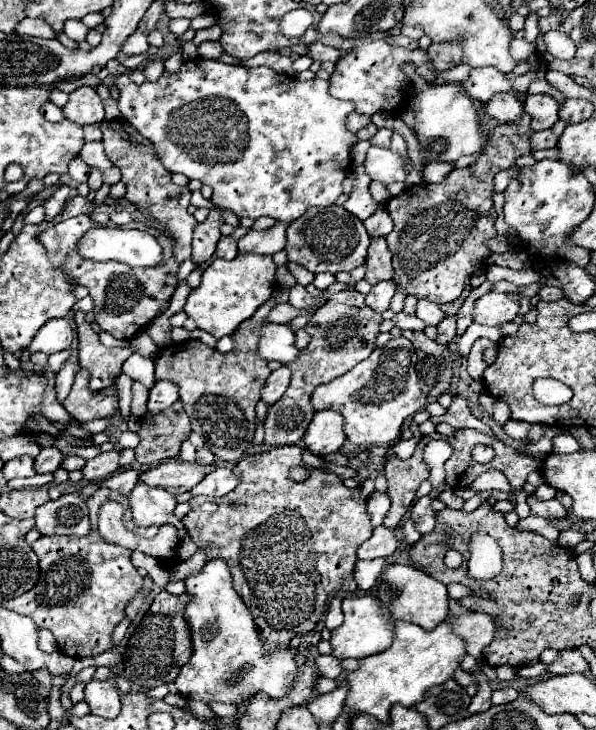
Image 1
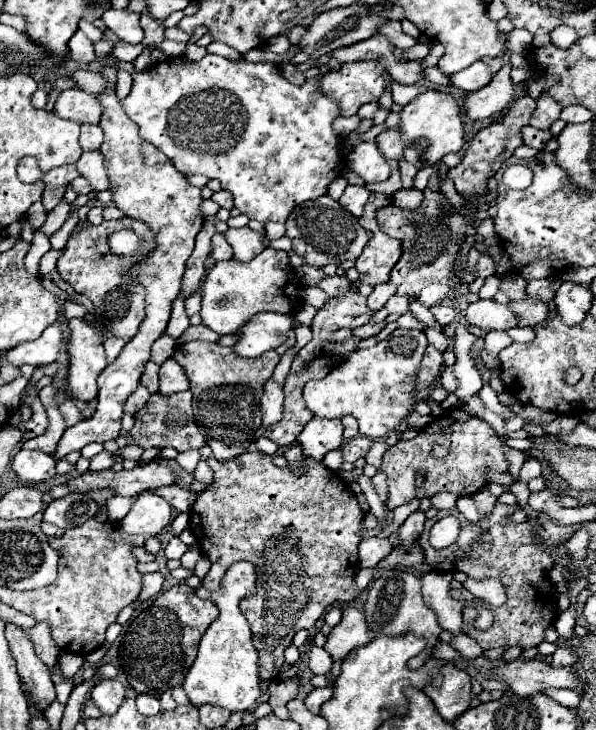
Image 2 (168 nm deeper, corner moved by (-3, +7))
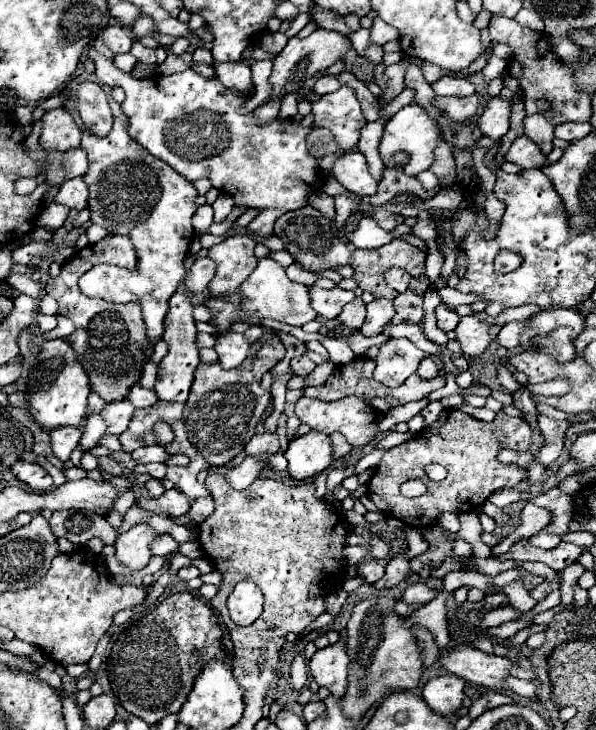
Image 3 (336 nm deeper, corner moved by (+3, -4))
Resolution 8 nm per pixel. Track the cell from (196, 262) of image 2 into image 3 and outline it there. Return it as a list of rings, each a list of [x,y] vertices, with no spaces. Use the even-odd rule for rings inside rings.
[[[182,286],[170,298],[170,308],[168,308],[168,314],[166,314],[166,332],[164,332],[162,340],[168,344],[168,354],[164,356],[164,360],[158,366],[156,394],[158,394],[160,400],[186,402],[190,386],[194,382],[194,370],[200,362],[200,356],[198,356],[198,346],[196,346],[196,324],[194,324],[194,318],[192,318],[190,296],[182,290]]]

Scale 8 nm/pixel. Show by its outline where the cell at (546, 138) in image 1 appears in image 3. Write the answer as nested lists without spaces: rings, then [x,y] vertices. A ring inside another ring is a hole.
[[[520,136],[512,142],[510,150],[506,152],[506,160],[514,162],[522,170],[546,166],[546,156],[538,150],[538,146],[528,136]]]

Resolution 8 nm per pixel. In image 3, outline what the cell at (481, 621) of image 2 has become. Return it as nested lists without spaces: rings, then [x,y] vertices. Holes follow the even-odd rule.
[[[424,582],[410,584],[402,594],[402,600],[406,604],[410,604],[410,602],[430,602],[434,598],[436,598],[436,592],[432,588],[428,588]]]

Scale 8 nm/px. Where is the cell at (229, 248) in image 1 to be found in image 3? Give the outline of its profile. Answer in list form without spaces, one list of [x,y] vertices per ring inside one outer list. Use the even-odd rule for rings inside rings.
[[[208,256],[198,258],[184,278],[184,290],[190,294],[204,292],[208,288],[208,282],[214,278],[214,272],[216,272],[216,266]]]

